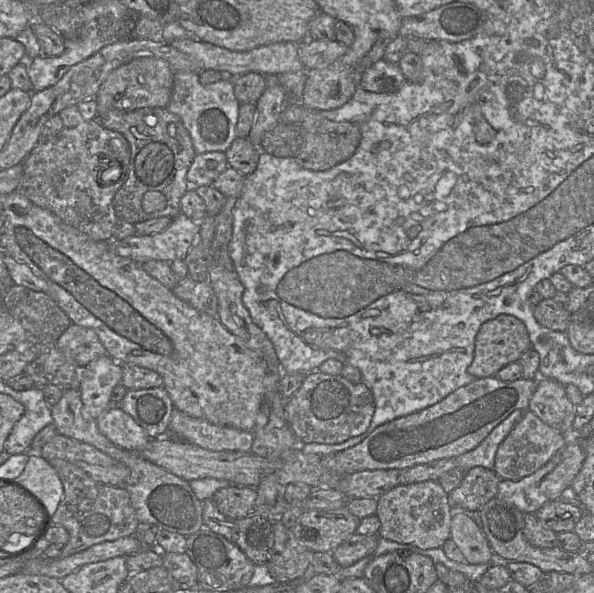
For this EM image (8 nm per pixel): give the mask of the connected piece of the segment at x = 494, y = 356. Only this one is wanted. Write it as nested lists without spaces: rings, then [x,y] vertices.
[[[501,314],[481,325],[475,337],[474,358],[467,371],[477,379],[495,376],[509,363],[518,362],[521,355],[530,348],[532,343],[523,322],[513,315]]]

